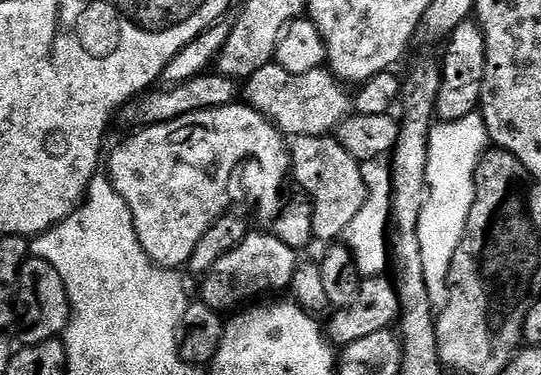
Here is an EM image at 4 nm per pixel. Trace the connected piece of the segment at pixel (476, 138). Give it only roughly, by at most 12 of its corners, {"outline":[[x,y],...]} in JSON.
{"outline":[[478,111],[430,131],[418,224],[424,279],[443,292],[490,144]]}

